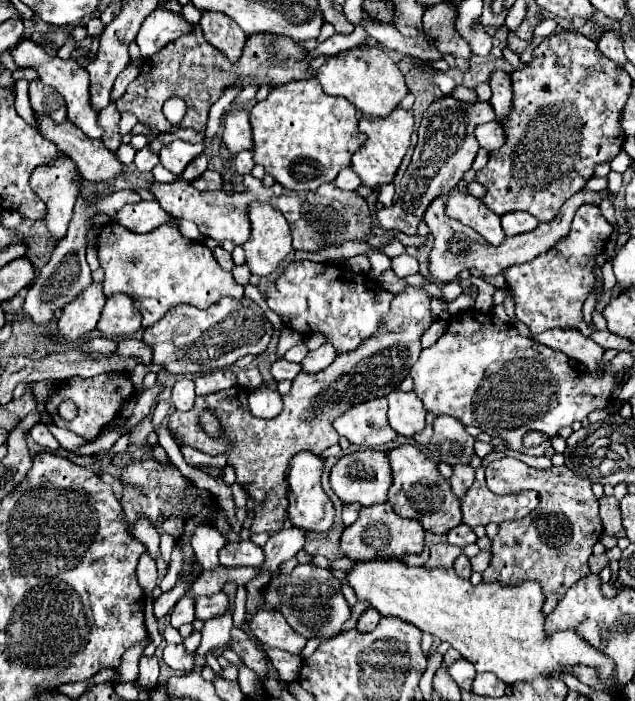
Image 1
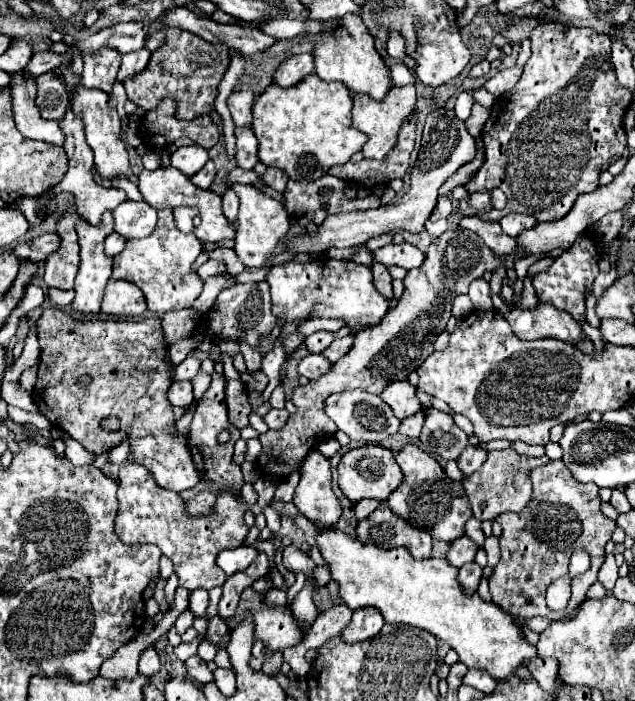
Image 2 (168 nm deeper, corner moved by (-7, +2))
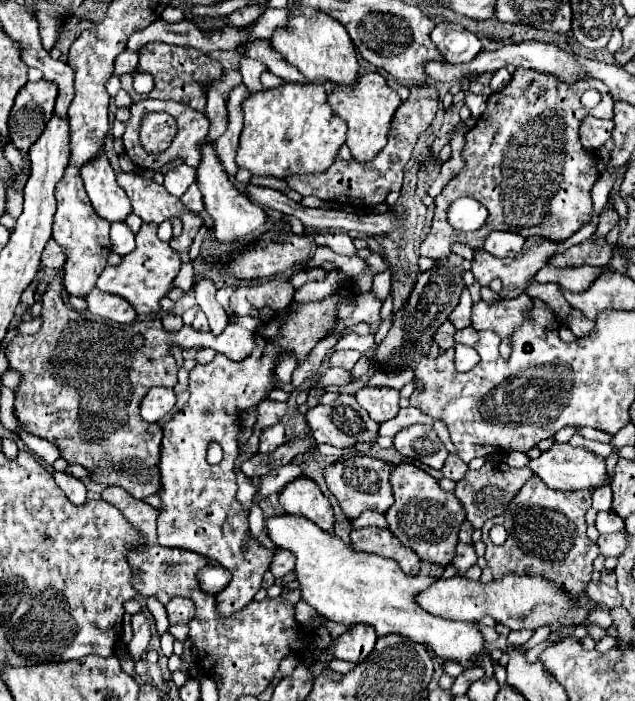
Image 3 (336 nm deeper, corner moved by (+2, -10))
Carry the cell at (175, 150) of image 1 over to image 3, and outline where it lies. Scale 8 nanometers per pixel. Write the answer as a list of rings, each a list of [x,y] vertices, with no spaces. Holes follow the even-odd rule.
[[[188,164],[174,166],[174,168],[168,170],[166,176],[164,176],[164,188],[166,188],[170,194],[174,194],[174,196],[180,198],[180,196],[188,190],[188,186],[194,182],[194,172],[196,172],[196,168],[188,166]]]

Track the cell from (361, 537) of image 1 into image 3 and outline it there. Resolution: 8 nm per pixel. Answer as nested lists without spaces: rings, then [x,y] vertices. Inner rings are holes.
[[[358,528],[350,532],[350,542],[354,550],[378,554],[384,558],[392,558],[400,564],[406,574],[418,574],[420,558],[410,548],[406,548],[388,528]]]

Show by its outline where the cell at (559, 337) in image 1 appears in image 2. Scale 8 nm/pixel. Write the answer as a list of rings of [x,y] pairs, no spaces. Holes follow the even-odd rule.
[[[539,302],[533,310],[511,310],[503,318],[513,328],[515,336],[521,340],[537,340],[543,336],[555,336],[563,342],[577,344],[583,334],[579,322],[567,312],[559,312],[549,302]]]

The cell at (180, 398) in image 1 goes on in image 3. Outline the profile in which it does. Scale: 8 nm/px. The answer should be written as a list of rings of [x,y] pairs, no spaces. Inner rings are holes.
[[[150,388],[142,400],[140,416],[148,422],[158,422],[174,410],[176,394],[170,388]]]

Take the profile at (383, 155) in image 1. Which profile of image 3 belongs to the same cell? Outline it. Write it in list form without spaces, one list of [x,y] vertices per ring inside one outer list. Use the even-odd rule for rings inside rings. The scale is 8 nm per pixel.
[[[368,72],[358,78],[358,84],[354,90],[344,86],[334,86],[332,94],[328,96],[328,104],[348,124],[346,144],[352,150],[354,160],[358,160],[360,164],[366,164],[380,152],[382,146],[386,146],[394,112],[398,110],[398,104],[402,104],[402,100],[394,90],[388,88],[382,74]]]

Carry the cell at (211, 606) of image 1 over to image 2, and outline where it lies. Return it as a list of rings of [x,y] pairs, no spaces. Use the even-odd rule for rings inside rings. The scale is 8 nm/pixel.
[[[203,588],[191,590],[191,594],[189,594],[189,606],[187,606],[187,608],[191,608],[191,612],[193,612],[195,616],[205,616],[207,604],[209,604],[207,590],[203,590]]]

